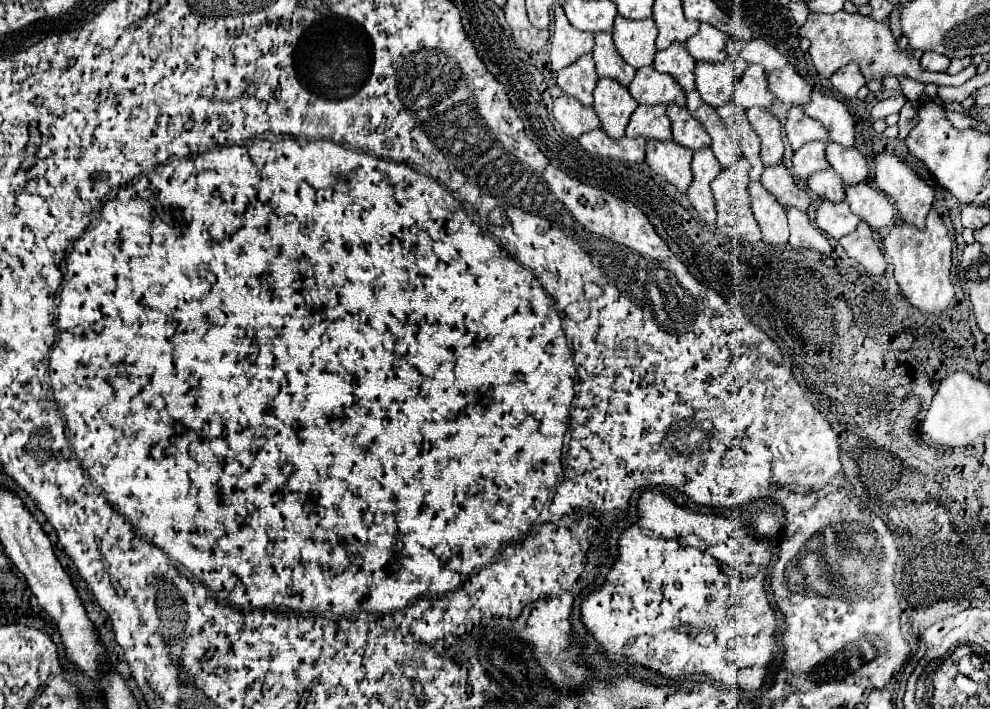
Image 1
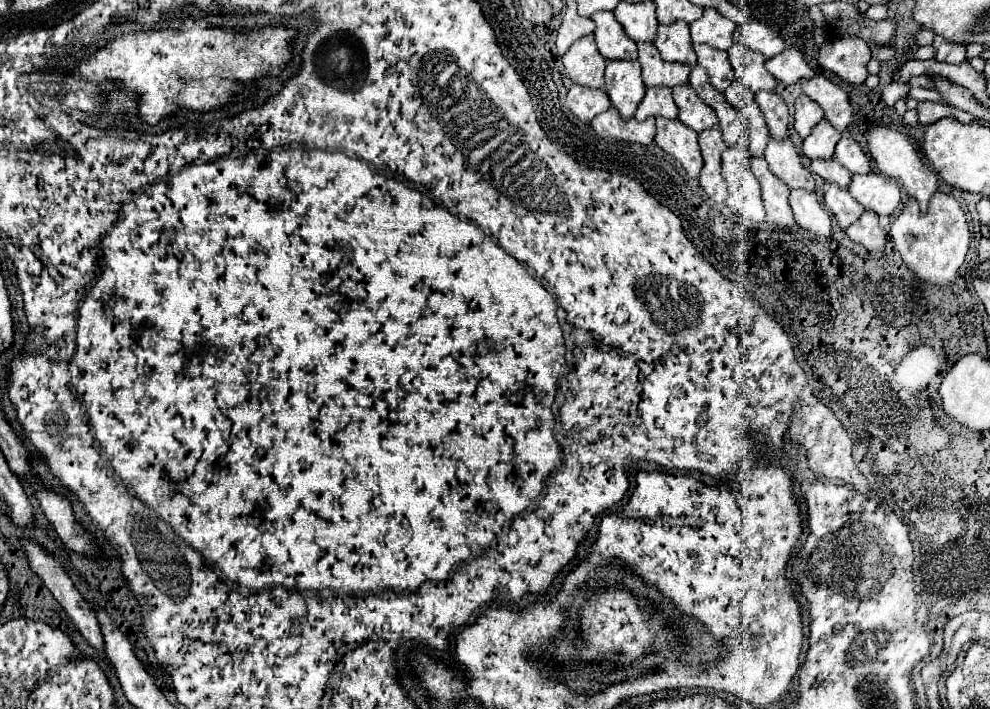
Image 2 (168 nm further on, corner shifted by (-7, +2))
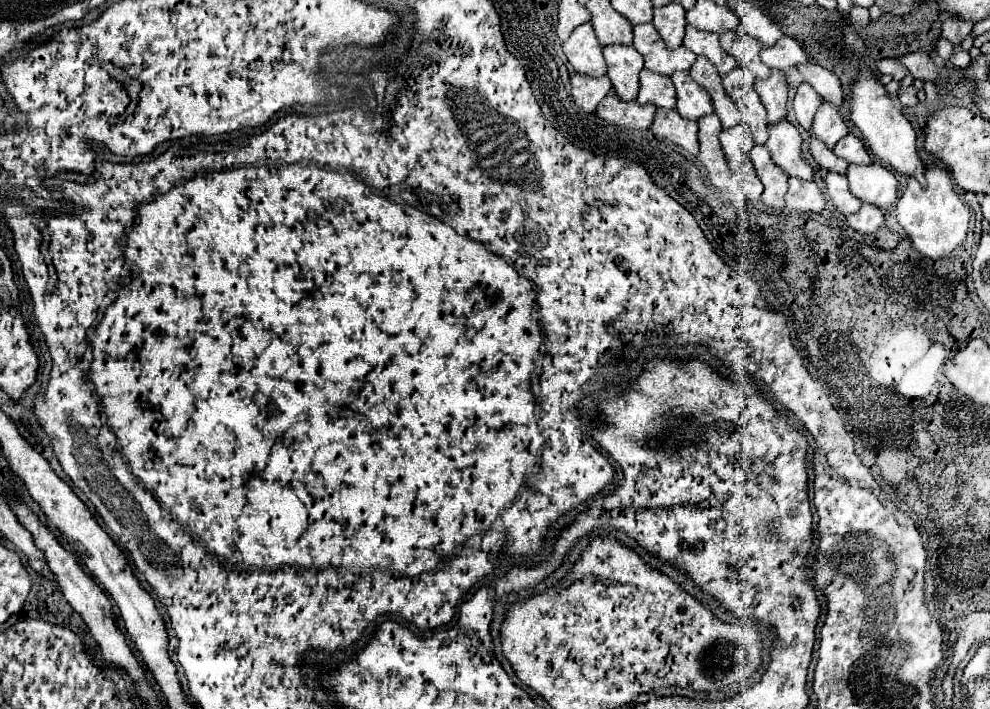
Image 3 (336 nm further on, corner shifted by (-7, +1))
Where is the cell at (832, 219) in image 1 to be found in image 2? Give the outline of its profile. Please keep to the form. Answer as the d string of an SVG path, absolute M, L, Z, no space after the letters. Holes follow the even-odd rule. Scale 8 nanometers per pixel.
M829 184L829 188L823 194L825 198L825 206L831 210L831 214L837 218L839 226L845 230L847 226L851 226L861 214L863 214L863 206L847 192L847 188L841 188L837 184Z

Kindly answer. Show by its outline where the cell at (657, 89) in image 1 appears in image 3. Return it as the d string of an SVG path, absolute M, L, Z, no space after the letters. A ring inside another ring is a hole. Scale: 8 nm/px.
M651 23L637 25L633 33L633 47L643 55L645 69L671 77L675 71L689 71L693 67L697 55L693 55L693 51L687 51L685 47L667 49Z

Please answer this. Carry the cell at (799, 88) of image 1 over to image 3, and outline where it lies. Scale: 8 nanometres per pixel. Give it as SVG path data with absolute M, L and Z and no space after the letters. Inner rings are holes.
M783 35L773 47L767 47L767 49L761 51L761 61L767 67L785 73L791 67L805 65L807 63L807 55L805 55L805 51L801 49L801 45L795 39Z

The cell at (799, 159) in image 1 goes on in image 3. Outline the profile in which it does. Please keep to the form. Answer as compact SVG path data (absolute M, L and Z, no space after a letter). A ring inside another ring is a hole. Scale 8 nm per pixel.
M823 103L815 115L813 127L811 127L811 137L821 139L829 149L833 149L837 145L839 139L843 139L847 135L847 125L843 123L839 111L829 105Z

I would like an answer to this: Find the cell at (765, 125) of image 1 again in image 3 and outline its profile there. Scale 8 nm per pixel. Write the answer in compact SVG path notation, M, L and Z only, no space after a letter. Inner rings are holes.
M771 71L771 77L765 81L755 81L755 91L761 97L761 103L767 109L767 123L779 123L781 119L787 117L787 83L785 83L785 75L781 71Z

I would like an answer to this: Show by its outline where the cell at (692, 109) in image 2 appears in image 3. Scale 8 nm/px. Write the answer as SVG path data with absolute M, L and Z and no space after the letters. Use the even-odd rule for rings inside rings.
M677 71L671 75L675 91L677 91L677 111L681 117L689 121L699 121L705 115L713 113L711 99L705 89L701 89L685 71Z

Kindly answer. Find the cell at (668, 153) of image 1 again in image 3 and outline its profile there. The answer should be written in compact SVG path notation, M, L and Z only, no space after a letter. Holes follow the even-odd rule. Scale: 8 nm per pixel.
M657 109L655 121L653 121L653 125L651 125L651 131L653 131L657 137L663 137L663 139L667 139L667 141L683 147L683 149L689 151L693 157L699 155L697 123L683 119L681 115L677 115L677 111Z

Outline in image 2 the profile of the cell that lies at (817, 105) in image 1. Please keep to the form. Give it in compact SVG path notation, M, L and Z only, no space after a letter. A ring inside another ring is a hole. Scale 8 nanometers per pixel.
M817 74L811 80L803 80L801 84L803 84L803 92L825 110L825 118L833 126L837 126L837 130L845 132L853 122L853 110L849 106L847 94L821 74Z

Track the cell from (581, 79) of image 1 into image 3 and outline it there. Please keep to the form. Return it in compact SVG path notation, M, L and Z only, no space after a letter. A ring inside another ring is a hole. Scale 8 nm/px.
M591 23L577 27L577 31L573 31L571 37L563 43L563 51L579 75L601 77L605 73L603 49L593 33Z

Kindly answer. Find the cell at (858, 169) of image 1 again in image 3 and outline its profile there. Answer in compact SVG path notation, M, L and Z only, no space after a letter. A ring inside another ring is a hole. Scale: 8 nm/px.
M845 135L837 145L835 145L835 155L845 159L847 163L857 163L857 165L869 165L871 163L871 155L865 149L863 141L857 139L855 135Z

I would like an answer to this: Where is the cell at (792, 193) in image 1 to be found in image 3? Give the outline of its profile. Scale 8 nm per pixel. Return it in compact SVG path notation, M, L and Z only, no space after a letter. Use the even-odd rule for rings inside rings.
M789 121L769 125L765 147L769 149L773 163L777 163L777 167L781 167L789 177L813 179L813 169L801 153L801 135L795 125Z

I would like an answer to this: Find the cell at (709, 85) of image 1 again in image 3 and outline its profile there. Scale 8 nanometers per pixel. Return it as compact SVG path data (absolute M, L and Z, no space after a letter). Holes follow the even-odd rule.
M687 27L685 31L685 39L683 39L683 45L687 49L691 49L695 55L703 55L707 57L719 71L719 75L725 75L729 73L737 61L733 57L729 57L721 45L719 45L719 37L715 33L709 33L709 31L699 31L695 27Z

